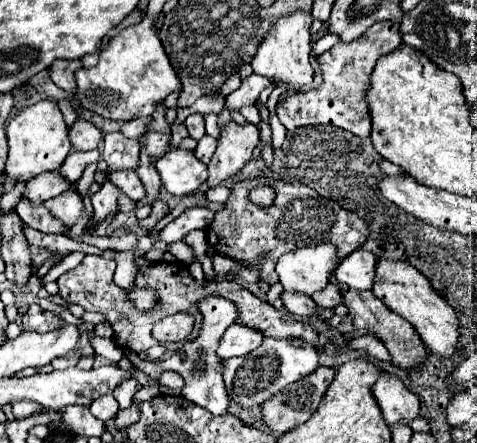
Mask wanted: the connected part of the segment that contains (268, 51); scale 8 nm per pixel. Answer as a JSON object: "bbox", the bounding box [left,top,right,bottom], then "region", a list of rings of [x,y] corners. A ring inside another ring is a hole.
{"bbox":[251,12,313,88],"region":[[[293,12],[293,14],[281,16],[269,28],[269,32],[265,34],[265,40],[259,44],[257,54],[251,60],[253,72],[261,76],[269,76],[269,80],[281,82],[291,88],[303,88],[305,84],[313,82],[313,68],[309,64],[309,52],[311,52],[309,26],[311,22],[313,18],[309,12]]]}

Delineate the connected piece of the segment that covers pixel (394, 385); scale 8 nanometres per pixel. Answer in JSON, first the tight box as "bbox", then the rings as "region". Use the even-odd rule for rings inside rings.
{"bbox":[371,370,419,424],"region":[[[381,370],[371,394],[381,406],[387,424],[409,424],[415,416],[419,416],[419,398],[407,390],[401,378],[387,370]]]}

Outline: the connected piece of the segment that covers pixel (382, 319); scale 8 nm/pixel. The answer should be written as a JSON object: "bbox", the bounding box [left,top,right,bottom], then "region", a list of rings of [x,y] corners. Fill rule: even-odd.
{"bbox":[337,282,427,370],"region":[[[337,282],[337,286],[339,286],[341,296],[343,296],[343,302],[341,304],[347,306],[349,316],[355,320],[355,328],[365,328],[365,330],[373,332],[387,346],[387,350],[393,356],[393,362],[397,366],[401,366],[403,370],[409,370],[411,366],[419,364],[425,358],[427,352],[425,352],[425,346],[423,346],[421,338],[417,336],[415,328],[407,320],[403,320],[401,316],[393,314],[381,300],[377,300],[373,296],[371,290],[369,292],[347,292],[349,288],[345,288],[345,284],[339,284]]]}

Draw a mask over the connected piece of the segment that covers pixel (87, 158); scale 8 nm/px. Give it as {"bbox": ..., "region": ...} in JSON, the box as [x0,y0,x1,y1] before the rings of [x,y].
{"bbox":[59,150,101,186],"region":[[[89,150],[89,152],[71,152],[71,154],[65,158],[65,164],[61,166],[59,174],[61,174],[61,176],[73,186],[73,184],[81,178],[85,166],[91,164],[91,162],[97,162],[99,156],[101,156],[99,150]]]}

